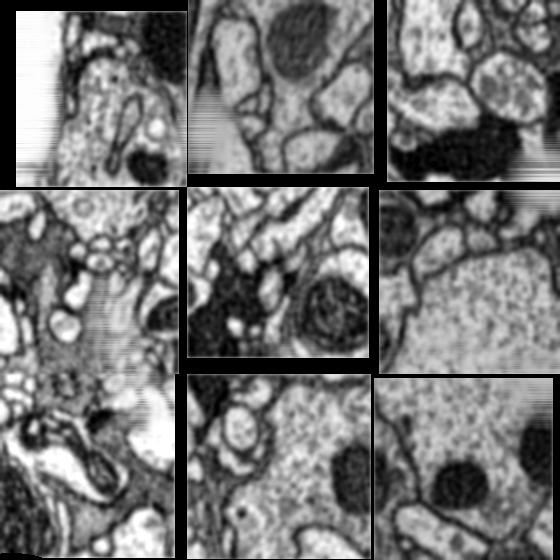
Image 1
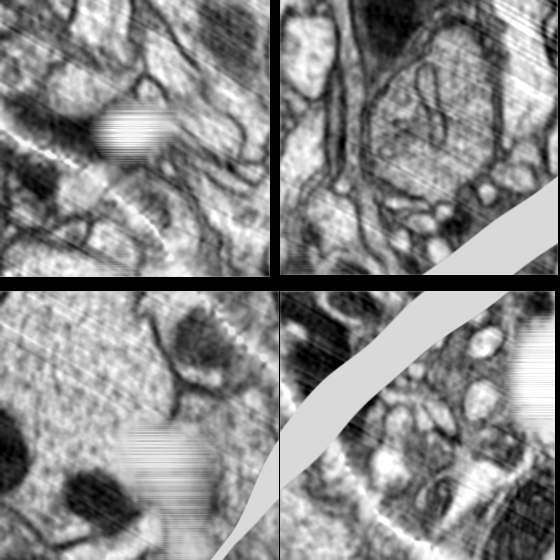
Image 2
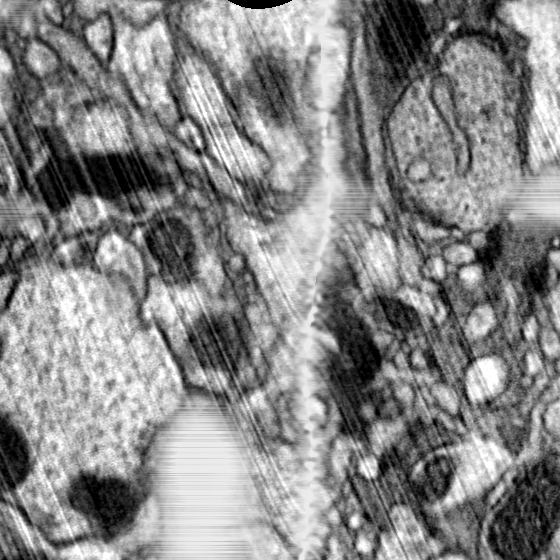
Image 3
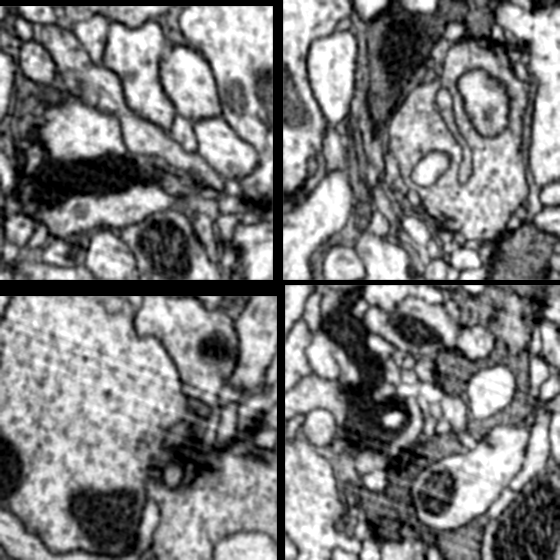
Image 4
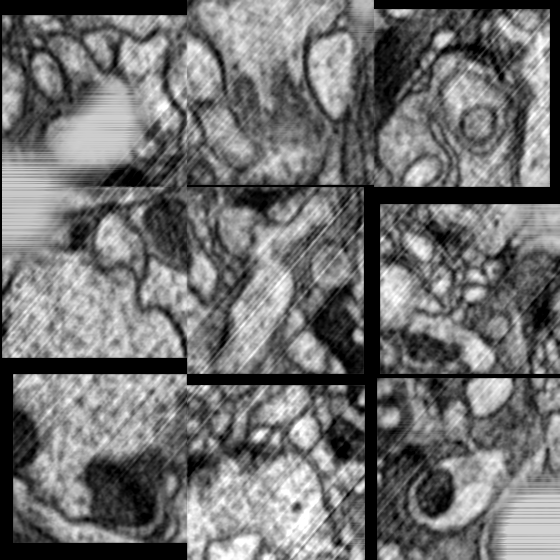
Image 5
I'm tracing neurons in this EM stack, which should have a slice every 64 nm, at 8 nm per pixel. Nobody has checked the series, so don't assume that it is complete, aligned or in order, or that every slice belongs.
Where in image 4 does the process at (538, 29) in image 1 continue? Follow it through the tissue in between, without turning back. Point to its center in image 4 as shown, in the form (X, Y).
(37, 63)

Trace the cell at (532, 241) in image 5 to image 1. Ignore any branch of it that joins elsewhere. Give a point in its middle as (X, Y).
(19, 204)

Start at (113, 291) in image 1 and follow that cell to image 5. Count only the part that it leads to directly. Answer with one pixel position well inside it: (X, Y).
(443, 277)

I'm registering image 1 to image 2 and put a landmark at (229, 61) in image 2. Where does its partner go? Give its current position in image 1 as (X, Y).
(291, 81)

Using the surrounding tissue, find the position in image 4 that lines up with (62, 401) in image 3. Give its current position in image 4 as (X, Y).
(58, 409)

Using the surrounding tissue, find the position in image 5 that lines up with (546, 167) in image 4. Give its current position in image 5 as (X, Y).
(533, 175)

